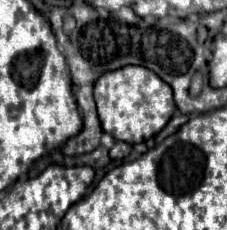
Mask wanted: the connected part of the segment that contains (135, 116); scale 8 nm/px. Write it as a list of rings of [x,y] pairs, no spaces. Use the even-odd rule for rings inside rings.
[[[126,65],[108,73],[102,73],[94,85],[94,101],[102,129],[118,141],[142,143],[158,133],[174,115],[176,103],[172,89],[154,71],[140,65]]]

